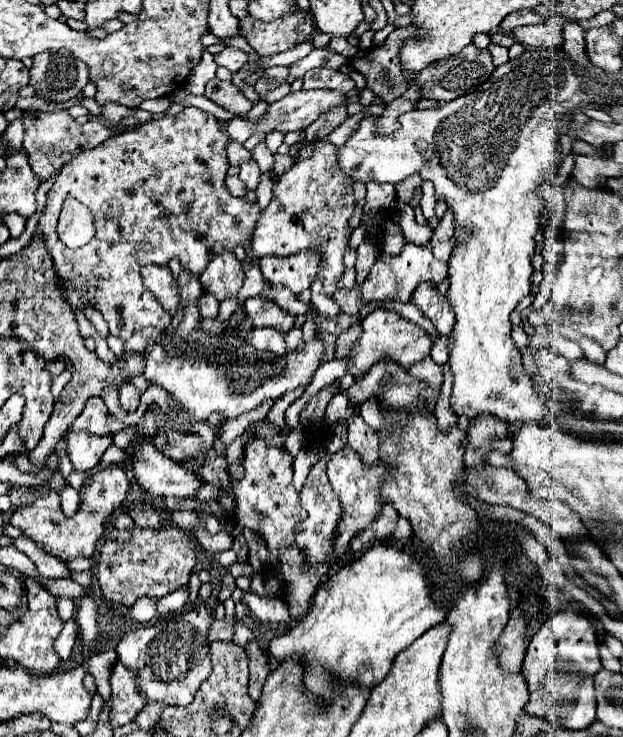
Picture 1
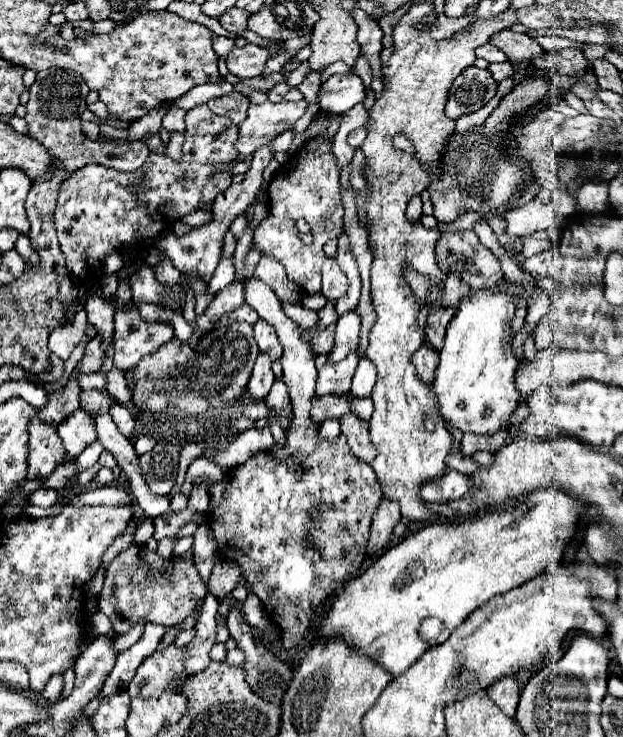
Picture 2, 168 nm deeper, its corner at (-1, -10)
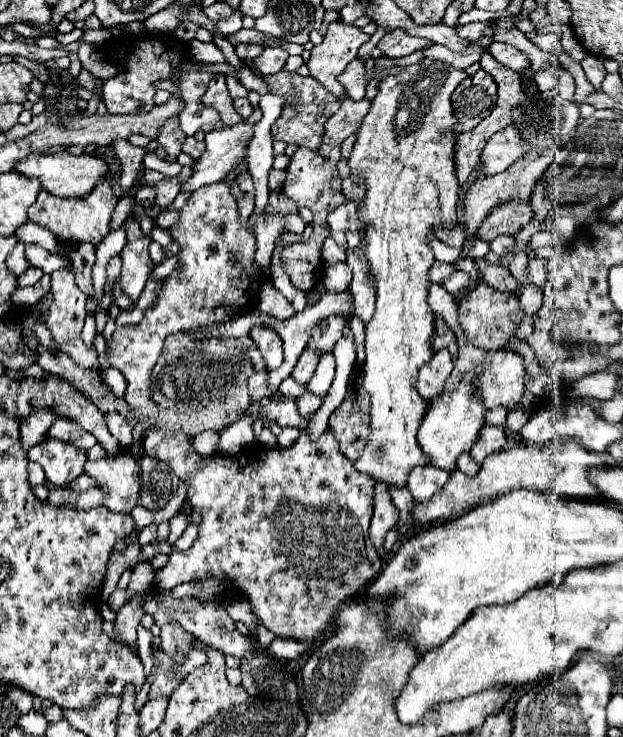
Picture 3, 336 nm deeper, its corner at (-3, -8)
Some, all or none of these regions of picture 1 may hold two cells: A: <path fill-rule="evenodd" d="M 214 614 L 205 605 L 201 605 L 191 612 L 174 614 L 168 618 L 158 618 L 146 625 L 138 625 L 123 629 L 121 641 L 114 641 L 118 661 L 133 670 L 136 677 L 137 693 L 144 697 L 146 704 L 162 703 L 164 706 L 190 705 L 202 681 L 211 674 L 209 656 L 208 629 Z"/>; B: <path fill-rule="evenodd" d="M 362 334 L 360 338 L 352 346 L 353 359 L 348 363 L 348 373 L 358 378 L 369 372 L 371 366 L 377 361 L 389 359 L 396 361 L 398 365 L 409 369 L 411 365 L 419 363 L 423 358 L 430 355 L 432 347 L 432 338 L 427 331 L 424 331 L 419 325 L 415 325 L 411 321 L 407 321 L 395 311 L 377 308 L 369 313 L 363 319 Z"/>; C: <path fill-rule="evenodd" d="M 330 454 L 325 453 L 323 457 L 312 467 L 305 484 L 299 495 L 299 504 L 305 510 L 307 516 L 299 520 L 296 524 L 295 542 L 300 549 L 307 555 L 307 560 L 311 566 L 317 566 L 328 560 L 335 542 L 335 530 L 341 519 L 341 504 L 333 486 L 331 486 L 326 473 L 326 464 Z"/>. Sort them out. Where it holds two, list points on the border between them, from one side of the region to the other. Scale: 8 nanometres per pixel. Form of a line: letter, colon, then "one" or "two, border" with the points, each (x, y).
A: one
B: one
C: one

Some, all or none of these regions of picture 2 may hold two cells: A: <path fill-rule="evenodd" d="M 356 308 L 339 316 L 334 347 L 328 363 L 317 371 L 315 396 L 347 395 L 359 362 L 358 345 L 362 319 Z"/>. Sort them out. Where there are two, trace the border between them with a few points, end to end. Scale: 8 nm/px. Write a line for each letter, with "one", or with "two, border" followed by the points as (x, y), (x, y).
A: two, border (356, 349), (354, 348), (337, 361), (328, 362)

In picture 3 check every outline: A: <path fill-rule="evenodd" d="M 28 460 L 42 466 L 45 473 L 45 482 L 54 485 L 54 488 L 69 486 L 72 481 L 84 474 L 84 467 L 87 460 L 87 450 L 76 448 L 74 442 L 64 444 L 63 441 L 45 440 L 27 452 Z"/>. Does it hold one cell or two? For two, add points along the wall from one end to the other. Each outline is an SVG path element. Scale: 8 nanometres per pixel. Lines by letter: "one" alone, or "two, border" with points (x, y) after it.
A: one

